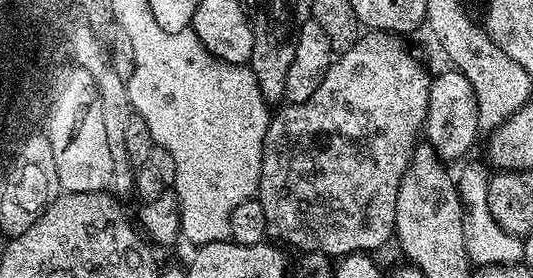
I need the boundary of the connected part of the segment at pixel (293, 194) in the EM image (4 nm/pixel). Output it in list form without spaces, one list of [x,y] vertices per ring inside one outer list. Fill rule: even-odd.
[[[374,29],[368,31],[368,35],[366,32],[350,49],[342,52],[332,62],[330,69],[325,73],[325,81],[321,81],[321,85],[317,85],[317,93],[313,93],[313,97],[309,97],[309,101],[287,103],[284,111],[274,112],[265,133],[257,198],[261,209],[265,209],[267,235],[276,244],[288,243],[289,246],[296,247],[296,252],[299,253],[316,251],[328,257],[375,253],[378,247],[385,246],[389,241],[392,242],[395,234],[397,189],[401,189],[401,181],[407,174],[407,166],[411,163],[411,154],[420,142],[421,132],[424,130],[432,76],[427,75],[426,69],[415,60],[414,53],[399,40],[402,38],[398,34]]]

